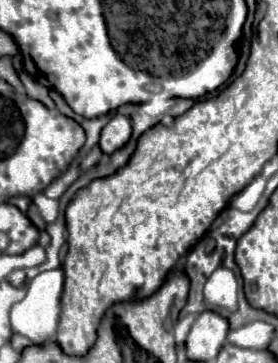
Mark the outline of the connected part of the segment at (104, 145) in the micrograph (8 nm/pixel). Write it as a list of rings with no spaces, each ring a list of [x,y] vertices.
[[[115,114],[101,130],[99,136],[99,146],[103,150],[103,154],[113,154],[115,150],[119,150],[131,136],[131,124],[129,118],[123,114]]]

